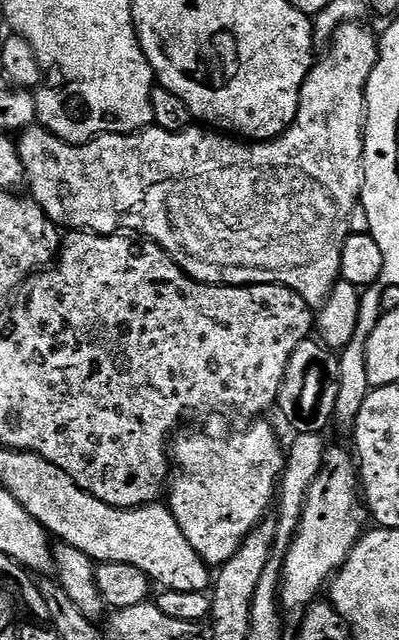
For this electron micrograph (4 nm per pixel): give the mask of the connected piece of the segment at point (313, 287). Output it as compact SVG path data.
M362 21L341 23L334 30L334 37L329 40L327 46L330 48L323 55L321 52L320 58L311 66L305 85L302 86L298 112L292 125L278 138L249 143L227 137L213 129L203 129L198 125L191 125L184 131L165 131L151 125L145 131L133 135L99 135L85 145L75 145L62 142L41 125L33 125L22 131L16 139L18 156L26 170L25 182L28 187L30 183L29 194L59 229L88 231L96 235L117 235L127 229L131 232L143 231L146 234L143 236L149 242L158 244L191 279L197 279L200 283L222 284L228 287L281 283L284 287L291 287L300 297L304 297L306 303L321 304L335 283L339 282L342 274L340 269L342 246L352 231L350 214L353 213L354 207L356 211L362 198L362 136L366 122L366 82L378 60L379 40L379 36L373 35L364 24Z

